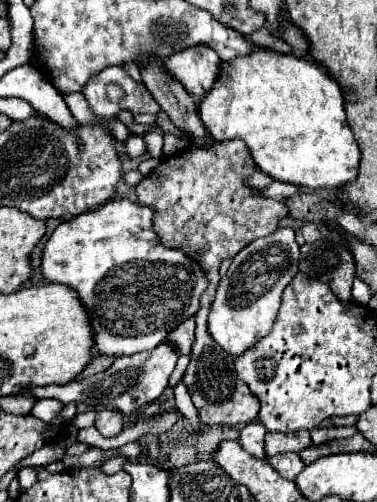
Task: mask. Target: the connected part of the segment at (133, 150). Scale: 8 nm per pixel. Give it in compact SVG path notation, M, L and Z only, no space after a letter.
M130 136L130 138L126 140L126 152L128 152L128 156L132 156L132 158L142 156L142 154L146 152L146 142L144 142L144 138L142 138L142 136Z

